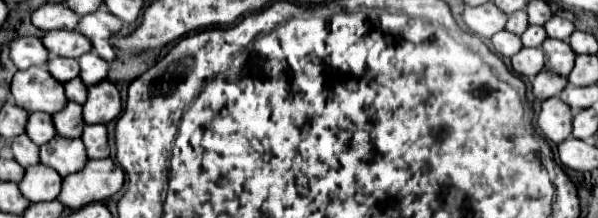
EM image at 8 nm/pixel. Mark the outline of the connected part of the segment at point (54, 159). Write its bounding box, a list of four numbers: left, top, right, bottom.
[39,135,87,177]

